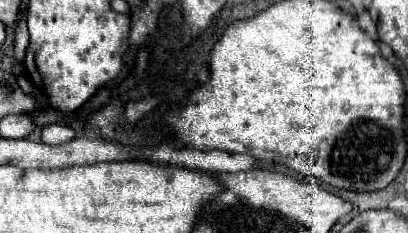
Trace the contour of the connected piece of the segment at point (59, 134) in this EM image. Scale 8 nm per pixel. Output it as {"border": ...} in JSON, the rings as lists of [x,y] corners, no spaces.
{"border":[[[49,124],[41,130],[41,140],[47,144],[61,144],[67,140],[73,140],[75,132],[69,126],[61,126],[61,124]]]}

